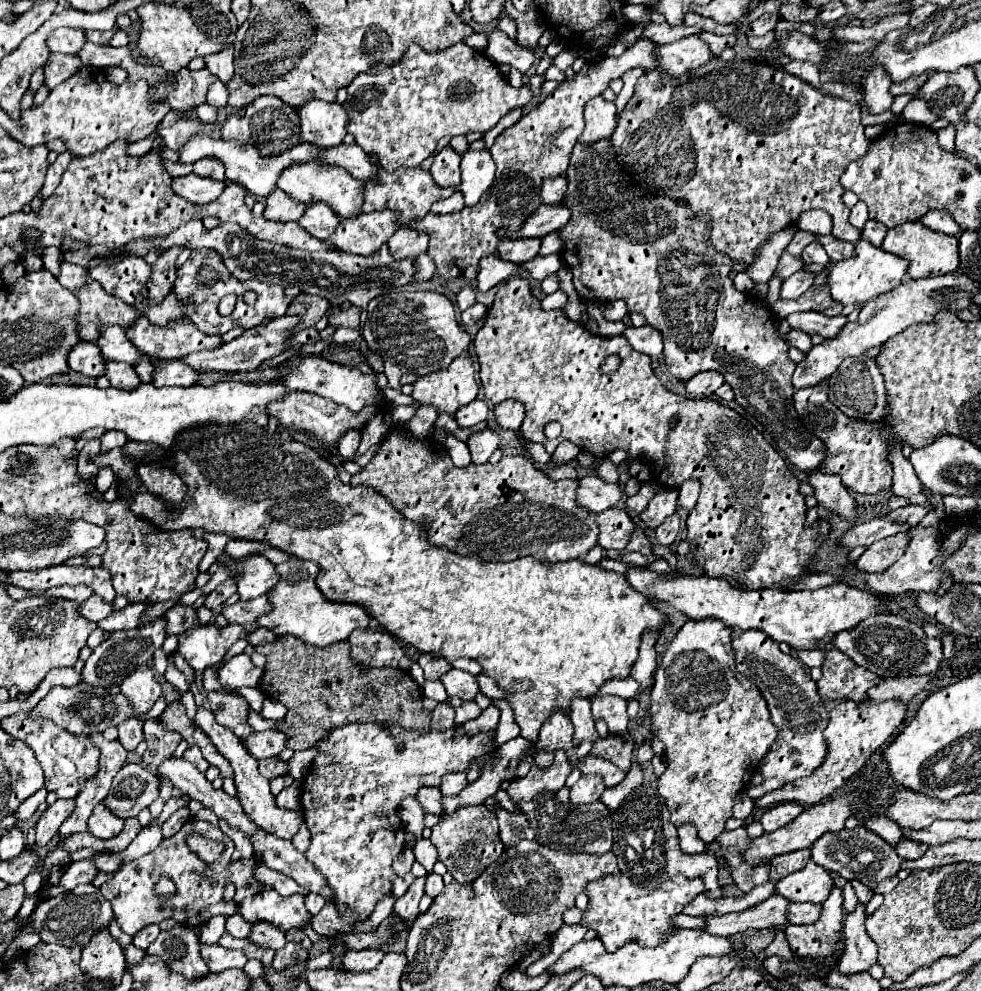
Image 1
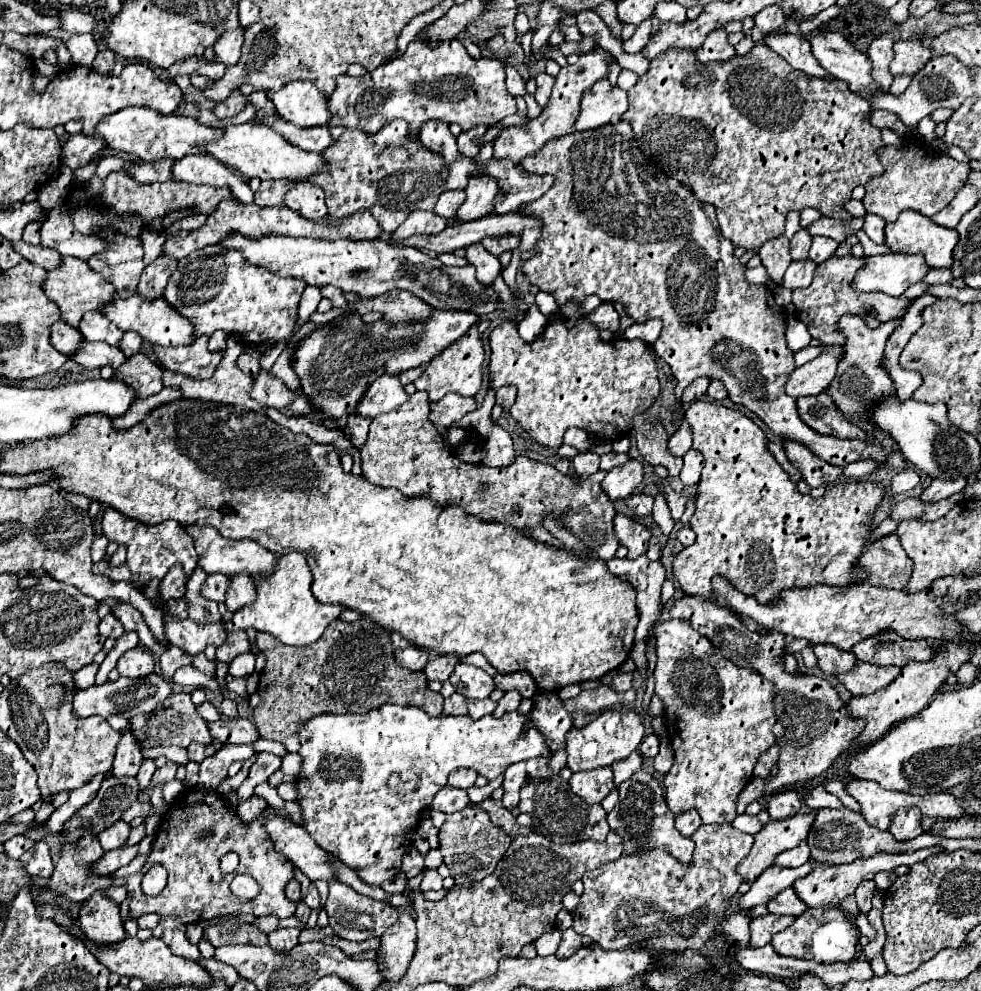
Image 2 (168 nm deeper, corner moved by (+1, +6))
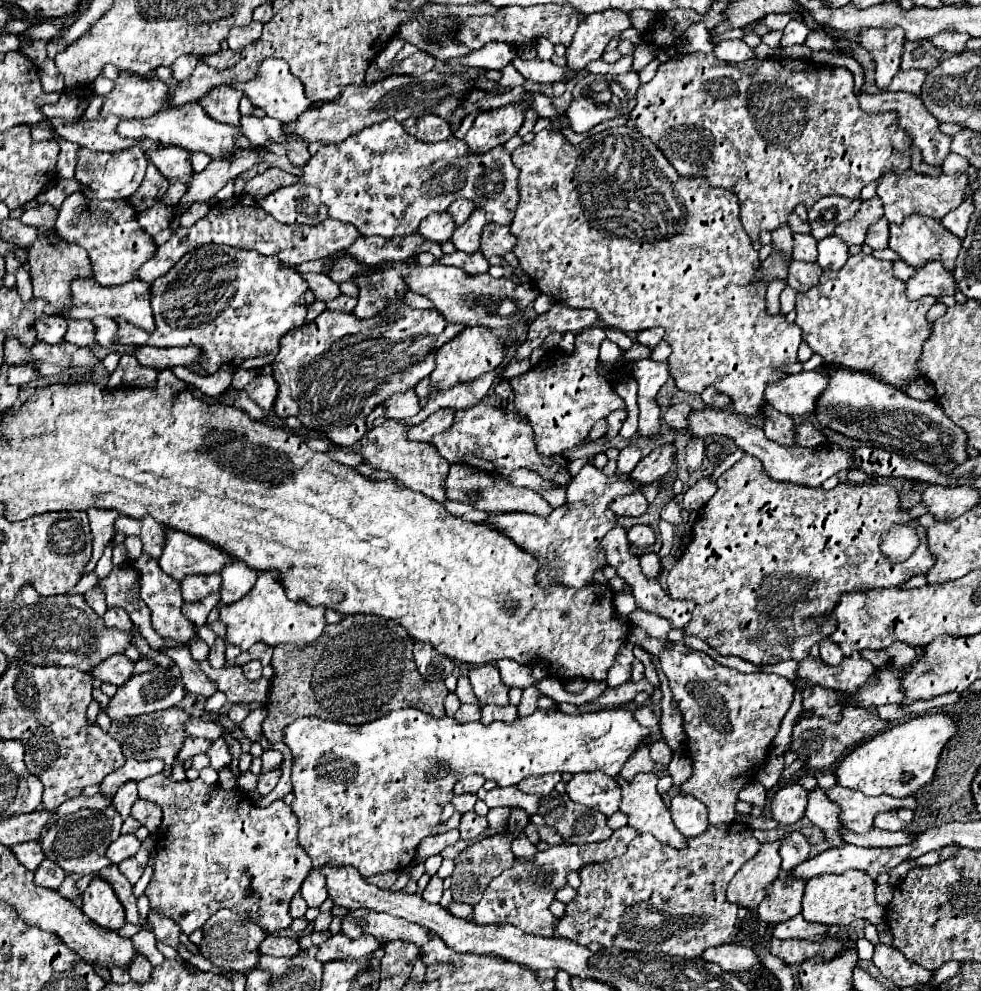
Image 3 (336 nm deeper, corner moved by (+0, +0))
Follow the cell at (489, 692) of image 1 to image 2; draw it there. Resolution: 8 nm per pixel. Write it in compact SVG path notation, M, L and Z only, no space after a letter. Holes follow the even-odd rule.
M517 671L517 673L511 673L511 675L497 675L497 687L505 687L505 691L517 689L527 699L533 697L535 691L537 691L537 685L527 671Z

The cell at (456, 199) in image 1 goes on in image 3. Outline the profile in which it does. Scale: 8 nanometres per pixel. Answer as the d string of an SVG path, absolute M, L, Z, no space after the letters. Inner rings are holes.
M458 199L458 201L452 201L446 211L454 217L456 225L462 225L468 219L468 215L474 211L474 203L466 201L466 199Z

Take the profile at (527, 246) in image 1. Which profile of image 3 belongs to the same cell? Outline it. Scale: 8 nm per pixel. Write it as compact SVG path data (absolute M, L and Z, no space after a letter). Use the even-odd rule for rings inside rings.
M488 223L480 237L480 251L486 259L492 255L504 257L516 244L516 237L510 233L510 225L492 225Z

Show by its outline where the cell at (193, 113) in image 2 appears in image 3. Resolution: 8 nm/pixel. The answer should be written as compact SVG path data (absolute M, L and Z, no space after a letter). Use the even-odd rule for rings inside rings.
M186 103L180 107L170 107L168 111L156 113L146 119L130 119L130 121L122 119L118 125L118 133L122 137L148 137L154 141L162 141L164 145L182 147L192 153L202 151L210 159L214 159L214 157L220 157L222 153L230 153L230 149L240 149L236 141L240 139L242 129L238 129L238 125L224 125L210 119L198 103Z

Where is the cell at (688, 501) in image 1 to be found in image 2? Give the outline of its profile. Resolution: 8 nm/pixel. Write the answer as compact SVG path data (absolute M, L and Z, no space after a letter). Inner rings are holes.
M691 449L683 459L685 459L685 465L683 465L683 471L681 471L679 477L681 477L683 485L695 485L699 481L699 477L701 477L701 469L703 469L705 459L695 449Z

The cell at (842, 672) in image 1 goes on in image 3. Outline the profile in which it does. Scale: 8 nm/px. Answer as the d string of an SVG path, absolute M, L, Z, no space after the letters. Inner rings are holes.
M822 639L820 641L820 659L826 665L838 665L844 659L844 655L842 655L840 647L834 645L830 639Z

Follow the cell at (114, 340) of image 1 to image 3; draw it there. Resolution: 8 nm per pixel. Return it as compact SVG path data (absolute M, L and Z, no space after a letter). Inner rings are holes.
M92 319L70 321L68 331L66 331L66 341L68 343L74 343L78 347L88 347L88 345L96 343L94 335L96 335L96 327L94 327Z

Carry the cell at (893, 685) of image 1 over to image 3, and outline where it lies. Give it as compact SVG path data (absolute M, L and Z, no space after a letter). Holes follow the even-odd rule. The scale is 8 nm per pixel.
M852 653L852 657L844 657L842 663L836 667L822 665L820 659L806 657L804 661L800 661L798 677L808 679L826 689L856 693L868 685L868 679L874 677L876 671L878 669L870 665L870 661L862 659L860 653Z

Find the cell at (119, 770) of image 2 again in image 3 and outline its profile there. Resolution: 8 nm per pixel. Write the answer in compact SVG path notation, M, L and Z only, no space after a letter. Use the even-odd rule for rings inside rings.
M126 781L126 785L118 787L118 793L114 795L112 801L114 801L118 813L122 815L122 819L126 819L130 815L130 809L136 799L138 799L138 781Z

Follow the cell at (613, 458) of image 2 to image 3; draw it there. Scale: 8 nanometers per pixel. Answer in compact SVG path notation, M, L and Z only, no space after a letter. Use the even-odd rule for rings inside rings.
M634 445L624 447L620 451L620 455L618 455L618 469L616 469L616 473L630 473L636 467L636 463L640 461L640 457L642 455L640 455L638 447L634 447Z

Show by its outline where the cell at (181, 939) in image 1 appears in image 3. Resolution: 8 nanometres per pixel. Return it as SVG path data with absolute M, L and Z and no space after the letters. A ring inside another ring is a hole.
M150 911L148 915L148 923L152 923L152 931L156 933L156 939L170 945L170 947L178 947L180 943L180 929L178 925L170 919L170 917L162 917L154 911Z

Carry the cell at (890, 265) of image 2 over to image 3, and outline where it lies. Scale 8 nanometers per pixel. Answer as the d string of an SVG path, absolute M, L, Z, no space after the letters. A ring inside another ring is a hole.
M930 261L916 269L914 277L906 281L906 295L912 299L920 299L924 295L954 295L956 291L956 281L950 271L942 267L938 261Z

